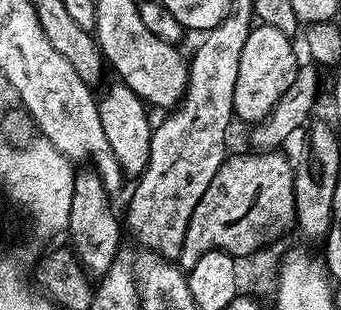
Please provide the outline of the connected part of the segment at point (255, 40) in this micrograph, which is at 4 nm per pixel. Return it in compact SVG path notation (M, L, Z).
M261 24L251 29L248 40L244 40L244 52L240 52L240 72L236 72L234 89L234 113L247 124L262 122L276 108L280 96L292 88L298 75L300 59L294 51L291 35Z

